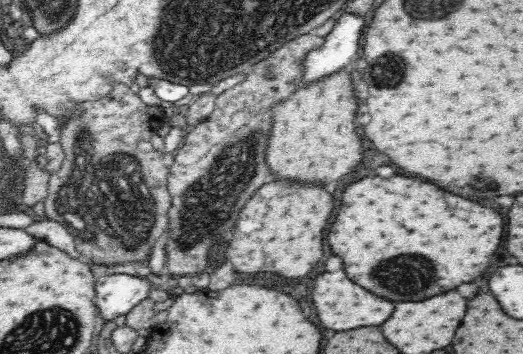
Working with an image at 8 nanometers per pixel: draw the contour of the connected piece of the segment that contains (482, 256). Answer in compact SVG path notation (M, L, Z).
M374 176L362 178L346 188L340 210L336 212L334 224L330 226L328 242L334 254L344 260L344 268L350 280L362 284L378 296L386 296L388 300L406 302L424 300L434 294L448 292L462 282L472 282L490 266L490 260L500 246L502 234L502 216L492 208L454 196L422 178Z

